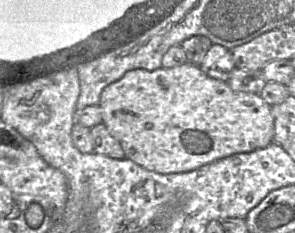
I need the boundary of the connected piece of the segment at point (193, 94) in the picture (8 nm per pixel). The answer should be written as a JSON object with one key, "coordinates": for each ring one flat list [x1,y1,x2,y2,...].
{"coordinates":[[189,63,156,70,133,69,102,92,98,106,102,123,120,143,125,158,160,174,198,169,219,159,262,149,274,142,274,118,259,94,231,89,227,81,211,78,201,67]]}

